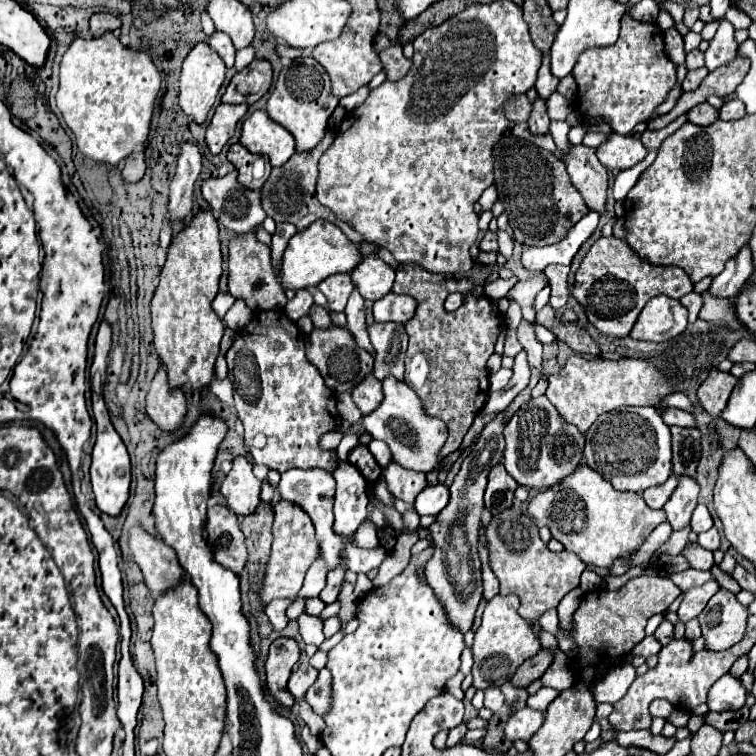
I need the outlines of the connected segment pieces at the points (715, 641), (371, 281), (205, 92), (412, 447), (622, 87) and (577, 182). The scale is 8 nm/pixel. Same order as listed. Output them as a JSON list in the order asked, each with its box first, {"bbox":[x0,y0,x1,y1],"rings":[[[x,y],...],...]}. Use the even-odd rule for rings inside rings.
[{"bbox":[699,589,747,651],"rings":[[[719,589],[699,615],[707,651],[725,651],[745,635],[747,607],[743,607],[735,595],[727,589]]]},{"bbox":[351,255,395,301],"rings":[[[365,255],[365,261],[351,273],[355,287],[369,301],[385,297],[395,281],[395,269],[375,255]]]},{"bbox":[179,43,225,123],"rings":[[[207,43],[195,45],[181,69],[179,105],[195,123],[203,123],[225,79],[225,63]]]},{"bbox":[363,377,447,481],"rings":[[[389,377],[389,381],[383,381],[383,393],[385,393],[383,403],[371,415],[363,417],[365,431],[371,435],[371,439],[385,441],[391,449],[393,461],[397,461],[403,469],[421,471],[421,473],[439,471],[441,475],[439,479],[445,481],[447,471],[439,455],[447,441],[447,425],[441,419],[425,413],[421,399],[415,395],[415,391],[407,383],[393,381],[393,377]]]},{"bbox":[571,13,675,135],"rings":[[[629,13],[623,17],[621,21],[621,33],[617,43],[613,43],[611,47],[594,47],[585,49],[573,71],[571,71],[575,83],[577,83],[577,109],[581,119],[603,119],[611,125],[611,131],[619,133],[619,135],[627,135],[637,123],[641,121],[649,121],[653,109],[663,103],[663,99],[667,97],[669,89],[675,85],[675,65],[671,63],[671,59],[665,55],[665,45],[663,45],[663,33],[659,29],[657,23],[641,23],[635,21]]]},{"bbox":[561,145,607,213],"rings":[[[571,145],[569,155],[561,159],[567,163],[569,177],[575,189],[583,195],[587,207],[603,213],[607,197],[607,171],[599,163],[595,149],[585,145]]]}]

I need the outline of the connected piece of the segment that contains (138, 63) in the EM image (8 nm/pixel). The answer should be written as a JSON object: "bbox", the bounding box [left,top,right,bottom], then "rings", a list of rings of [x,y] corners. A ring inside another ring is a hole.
{"bbox":[57,33,161,167],"rings":[[[113,33],[97,39],[77,37],[61,61],[57,107],[75,133],[79,151],[105,165],[117,167],[133,149],[147,141],[161,73],[145,51],[131,51]]]}

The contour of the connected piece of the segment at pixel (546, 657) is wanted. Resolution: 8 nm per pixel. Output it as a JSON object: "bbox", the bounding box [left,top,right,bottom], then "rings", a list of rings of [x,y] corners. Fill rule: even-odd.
{"bbox":[513,649,553,687],"rings":[[[541,649],[541,653],[537,653],[535,657],[531,657],[529,661],[525,661],[519,669],[517,669],[517,673],[515,673],[515,677],[513,677],[513,685],[517,687],[517,685],[529,685],[529,683],[533,683],[535,679],[541,679],[541,675],[547,671],[547,667],[551,665],[551,661],[553,661],[553,653],[549,653],[549,651],[545,651],[545,649]]]}

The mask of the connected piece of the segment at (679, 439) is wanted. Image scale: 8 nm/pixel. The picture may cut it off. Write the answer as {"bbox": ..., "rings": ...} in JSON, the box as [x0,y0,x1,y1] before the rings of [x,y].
{"bbox":[671,427,701,475],"rings":[[[671,427],[673,435],[673,473],[675,475],[697,475],[697,463],[701,459],[701,431]]]}

